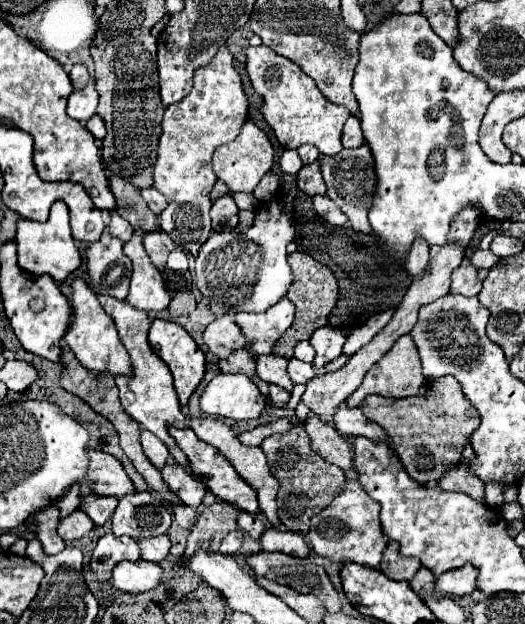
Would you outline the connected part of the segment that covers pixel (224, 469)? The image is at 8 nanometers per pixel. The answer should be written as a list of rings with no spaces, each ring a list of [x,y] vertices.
[[[169,428],[169,434],[175,438],[175,442],[179,444],[179,448],[185,452],[185,456],[187,456],[187,460],[189,460],[191,472],[203,482],[203,486],[205,486],[209,492],[213,492],[219,500],[229,502],[229,504],[233,504],[233,506],[237,506],[237,508],[241,508],[241,510],[245,510],[245,512],[251,512],[251,514],[259,512],[259,504],[257,504],[257,494],[255,494],[255,490],[253,490],[243,478],[239,478],[239,474],[235,472],[235,468],[227,462],[227,458],[225,458],[223,454],[217,452],[217,448],[213,448],[213,446],[209,446],[207,442],[199,440],[191,428],[183,428],[183,430],[179,430],[179,428]]]

